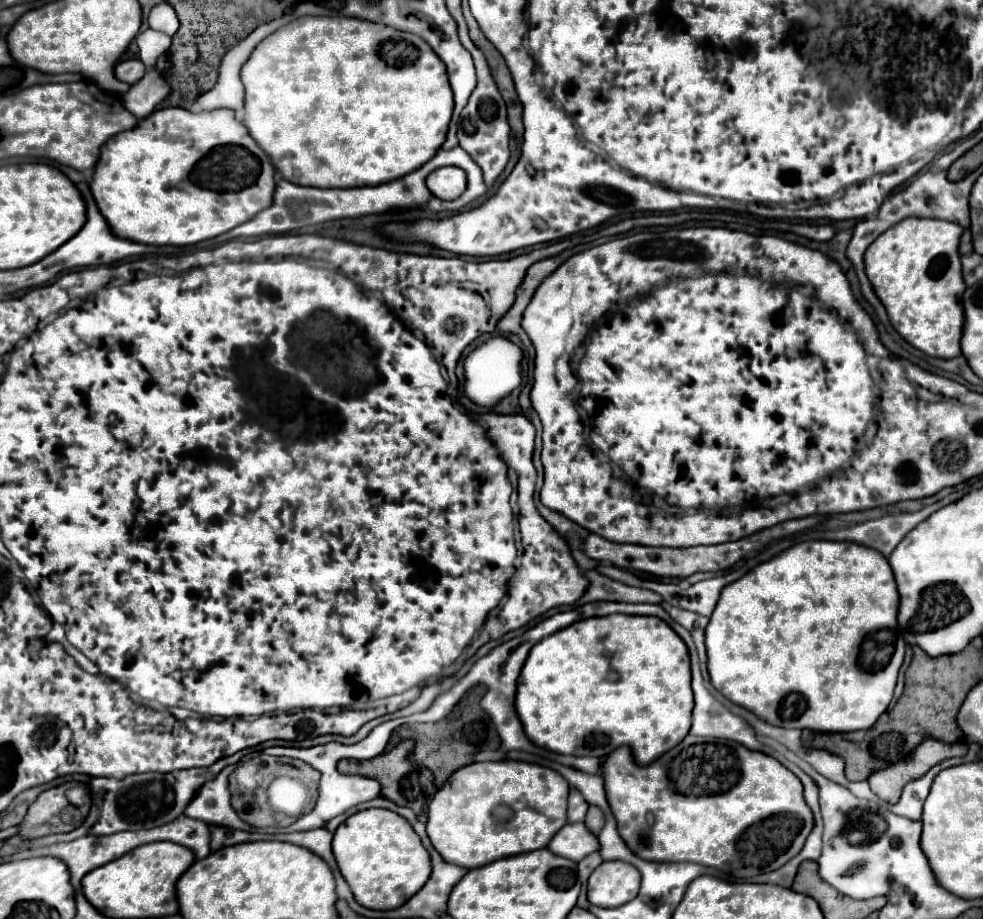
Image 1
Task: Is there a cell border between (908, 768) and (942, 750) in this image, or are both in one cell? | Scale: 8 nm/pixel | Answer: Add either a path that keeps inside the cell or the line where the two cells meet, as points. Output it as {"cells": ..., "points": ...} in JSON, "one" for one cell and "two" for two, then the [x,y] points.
{"cells":"one","points":[[925,761]]}

